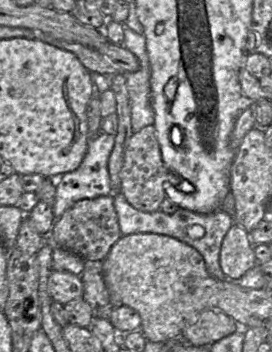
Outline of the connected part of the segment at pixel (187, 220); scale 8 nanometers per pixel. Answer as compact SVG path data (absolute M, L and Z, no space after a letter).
M115 192L114 206L118 216L121 234L126 236L136 233L154 233L166 235L182 241L196 249L203 257L208 273L217 280L226 280L220 267L220 252L223 240L235 223L234 219L223 209L208 214L196 213L179 208L173 214L165 214L161 210L155 212L142 212L132 205L119 192Z

